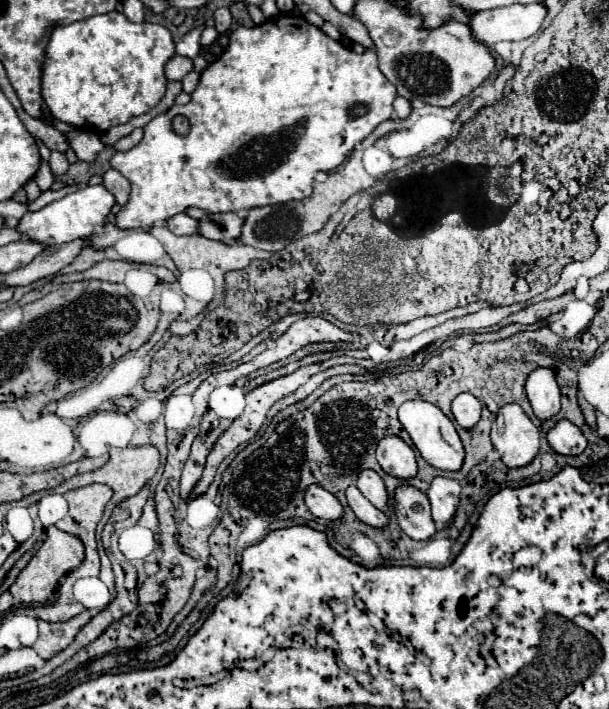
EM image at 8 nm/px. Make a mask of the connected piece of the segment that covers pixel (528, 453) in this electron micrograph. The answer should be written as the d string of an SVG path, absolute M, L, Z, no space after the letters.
M504 405L492 423L492 445L506 467L526 467L540 449L540 431L520 405Z

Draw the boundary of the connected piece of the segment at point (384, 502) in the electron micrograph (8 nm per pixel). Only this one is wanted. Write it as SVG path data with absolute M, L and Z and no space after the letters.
M366 469L360 473L360 479L356 483L356 487L360 489L360 493L380 511L388 509L388 493L384 487L384 481L380 479L380 475L372 469Z

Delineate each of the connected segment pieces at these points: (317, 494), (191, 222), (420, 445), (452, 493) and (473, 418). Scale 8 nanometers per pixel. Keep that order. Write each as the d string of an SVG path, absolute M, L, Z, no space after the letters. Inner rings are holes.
M308 487L306 505L314 517L320 517L326 521L338 521L344 515L340 501L332 493L324 491L322 487Z
M186 213L174 215L172 219L168 219L168 229L176 235L196 235L198 233L198 221L188 217Z
M406 401L398 409L398 419L402 427L408 431L412 443L420 451L422 459L440 469L440 471L460 471L464 463L464 447L462 441L454 429L454 423L432 403L426 401Z
M436 477L430 483L428 499L432 505L432 519L440 529L446 529L452 525L456 517L456 507L460 501L460 483L446 477Z
M472 393L458 395L452 401L452 415L462 429L476 427L476 423L480 421L480 409L482 409L482 405Z

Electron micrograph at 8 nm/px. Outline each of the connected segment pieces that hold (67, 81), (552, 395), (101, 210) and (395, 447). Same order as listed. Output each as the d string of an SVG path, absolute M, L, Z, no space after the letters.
M120 11L94 15L70 25L56 25L44 49L42 97L50 113L76 129L94 129L106 133L110 127L148 113L166 93L164 65L176 55L172 33L156 23L132 23Z
M540 367L526 381L526 395L540 421L552 419L560 411L560 389L552 369Z
M86 185L86 187L80 187L78 191L62 197L60 201L50 203L48 207L44 207L36 213L28 211L20 219L20 231L24 231L26 237L36 239L38 243L44 243L46 247L70 243L74 239L88 239L94 233L96 225L104 225L108 221L108 215L112 211L114 203L116 203L114 195L104 185Z
M394 435L384 437L378 443L376 459L378 459L380 467L384 469L384 473L388 473L390 477L408 481L408 479L418 475L414 451L400 437L394 437Z

